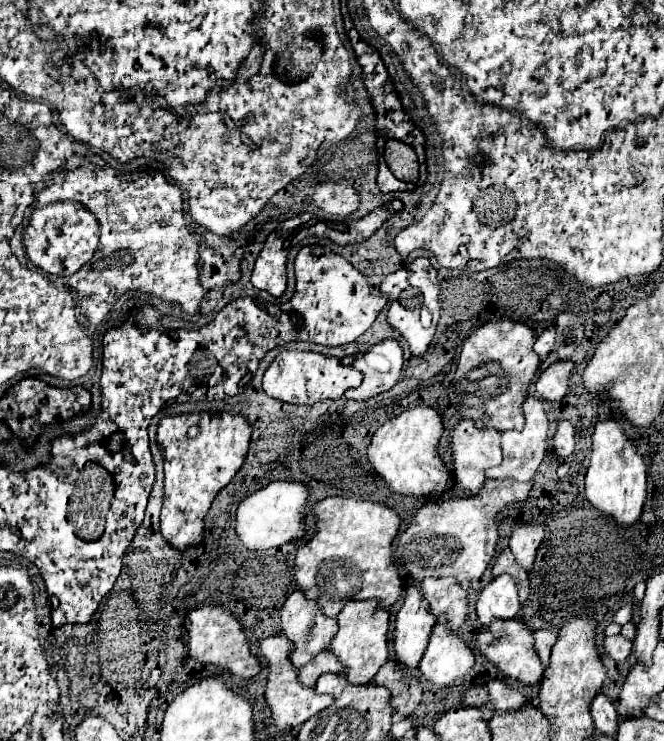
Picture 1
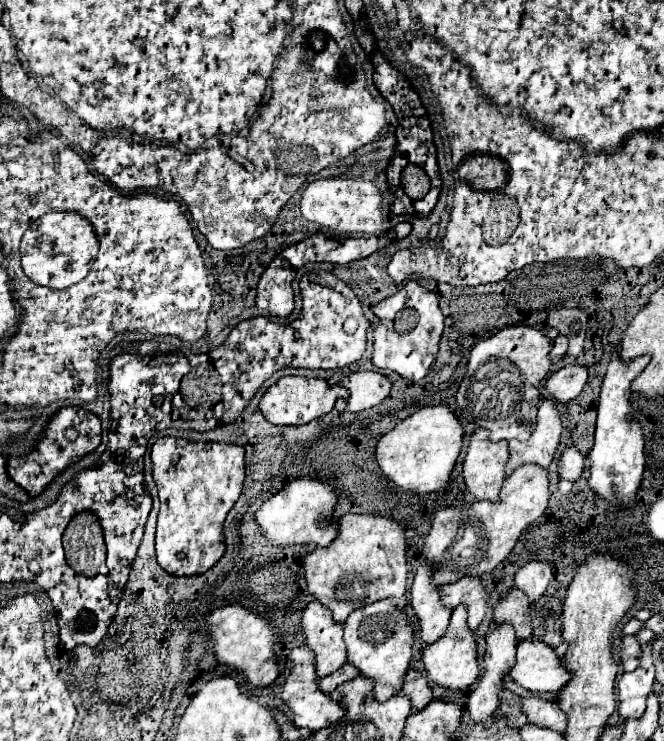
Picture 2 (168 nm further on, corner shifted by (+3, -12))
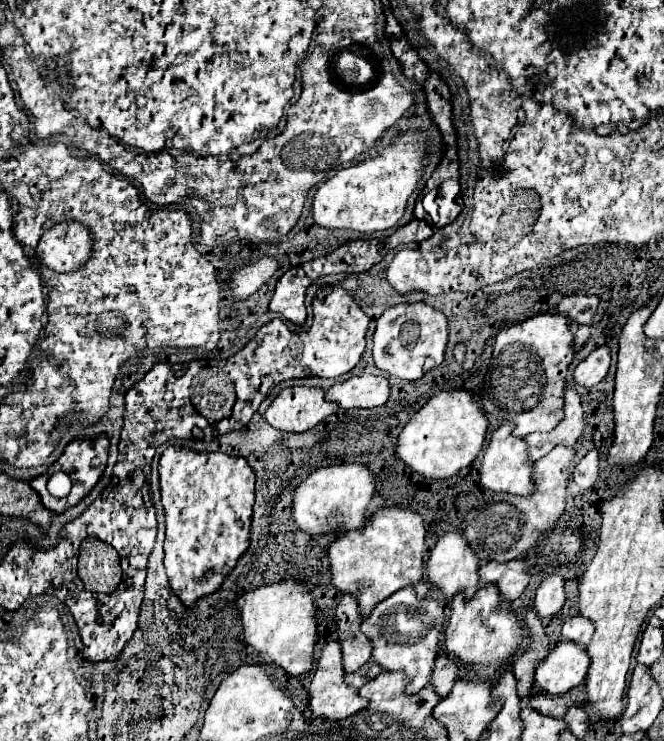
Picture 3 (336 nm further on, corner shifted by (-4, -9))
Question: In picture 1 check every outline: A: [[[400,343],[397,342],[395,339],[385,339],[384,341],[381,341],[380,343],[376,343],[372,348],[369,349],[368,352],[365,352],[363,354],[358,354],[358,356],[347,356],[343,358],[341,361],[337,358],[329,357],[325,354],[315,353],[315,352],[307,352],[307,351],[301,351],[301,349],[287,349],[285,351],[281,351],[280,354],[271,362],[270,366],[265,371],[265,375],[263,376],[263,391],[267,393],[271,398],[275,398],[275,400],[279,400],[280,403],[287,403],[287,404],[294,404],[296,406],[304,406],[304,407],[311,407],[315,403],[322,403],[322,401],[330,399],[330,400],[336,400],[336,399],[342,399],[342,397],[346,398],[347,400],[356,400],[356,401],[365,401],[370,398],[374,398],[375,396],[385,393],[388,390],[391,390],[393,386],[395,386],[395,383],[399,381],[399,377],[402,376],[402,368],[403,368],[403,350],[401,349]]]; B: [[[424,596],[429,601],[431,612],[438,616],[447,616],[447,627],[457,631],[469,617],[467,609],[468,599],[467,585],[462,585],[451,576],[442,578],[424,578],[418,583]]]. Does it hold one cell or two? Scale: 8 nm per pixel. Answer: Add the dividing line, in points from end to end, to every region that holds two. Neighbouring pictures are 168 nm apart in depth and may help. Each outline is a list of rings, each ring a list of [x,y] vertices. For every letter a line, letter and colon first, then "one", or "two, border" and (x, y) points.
A: two, border (339, 361), (344, 365), (353, 367), (362, 375), (360, 384), (348, 389), (344, 396)
B: one

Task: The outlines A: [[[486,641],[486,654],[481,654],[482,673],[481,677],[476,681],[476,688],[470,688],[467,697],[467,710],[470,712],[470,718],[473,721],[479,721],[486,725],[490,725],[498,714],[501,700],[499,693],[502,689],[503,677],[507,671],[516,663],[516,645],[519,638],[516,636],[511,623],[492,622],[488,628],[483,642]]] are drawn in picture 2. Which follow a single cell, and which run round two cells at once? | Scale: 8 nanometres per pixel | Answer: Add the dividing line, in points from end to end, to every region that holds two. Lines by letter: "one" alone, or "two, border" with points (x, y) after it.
A: one

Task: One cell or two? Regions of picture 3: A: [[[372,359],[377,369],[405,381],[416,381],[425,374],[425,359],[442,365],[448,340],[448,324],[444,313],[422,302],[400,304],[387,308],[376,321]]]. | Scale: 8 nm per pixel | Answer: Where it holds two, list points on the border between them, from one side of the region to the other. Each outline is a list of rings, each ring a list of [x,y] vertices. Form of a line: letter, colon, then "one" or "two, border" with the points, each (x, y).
A: one

